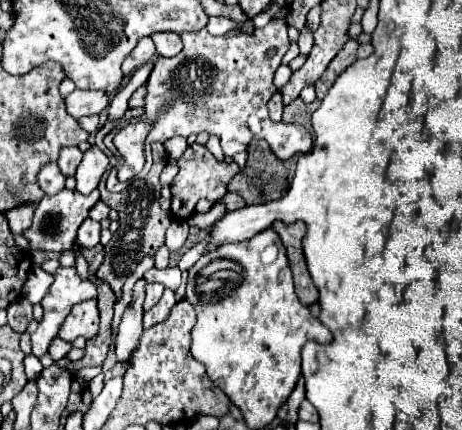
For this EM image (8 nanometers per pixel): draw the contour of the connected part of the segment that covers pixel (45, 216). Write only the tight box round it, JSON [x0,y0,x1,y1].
[24,189,100,251]

